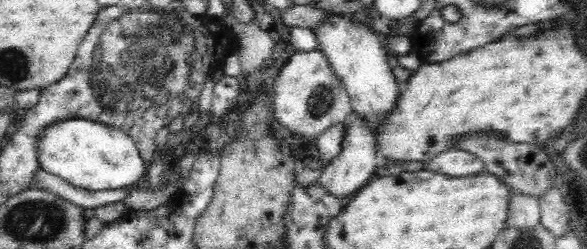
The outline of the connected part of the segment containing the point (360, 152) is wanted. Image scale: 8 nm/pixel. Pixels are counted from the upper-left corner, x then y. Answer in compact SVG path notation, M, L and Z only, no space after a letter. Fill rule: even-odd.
M358 117L345 128L345 138L341 142L341 152L329 163L323 166L317 185L325 193L337 200L344 200L353 194L357 195L373 178L377 166L376 153L377 138L373 131Z

